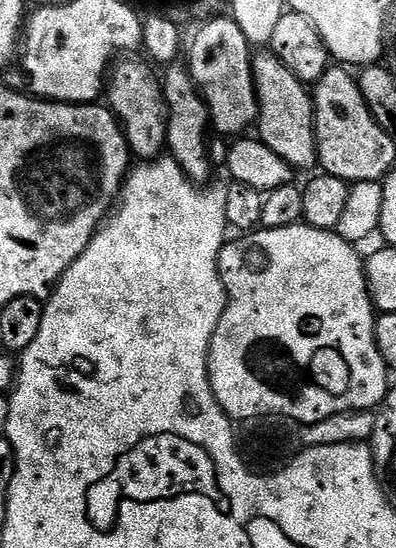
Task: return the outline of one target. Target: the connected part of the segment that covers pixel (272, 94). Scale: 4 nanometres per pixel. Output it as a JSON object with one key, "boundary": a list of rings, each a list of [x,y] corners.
{"boundary":[[[261,49],[254,54],[253,80],[257,90],[255,131],[261,142],[267,145],[267,149],[279,153],[279,157],[283,157],[283,161],[287,161],[287,165],[298,172],[305,171],[308,167],[316,168],[317,135],[313,131],[313,96],[307,90],[306,84],[301,83],[299,77],[295,77],[295,73],[291,73],[291,69],[287,69],[287,65],[283,65],[283,61],[279,61],[279,57],[269,49]]]}

